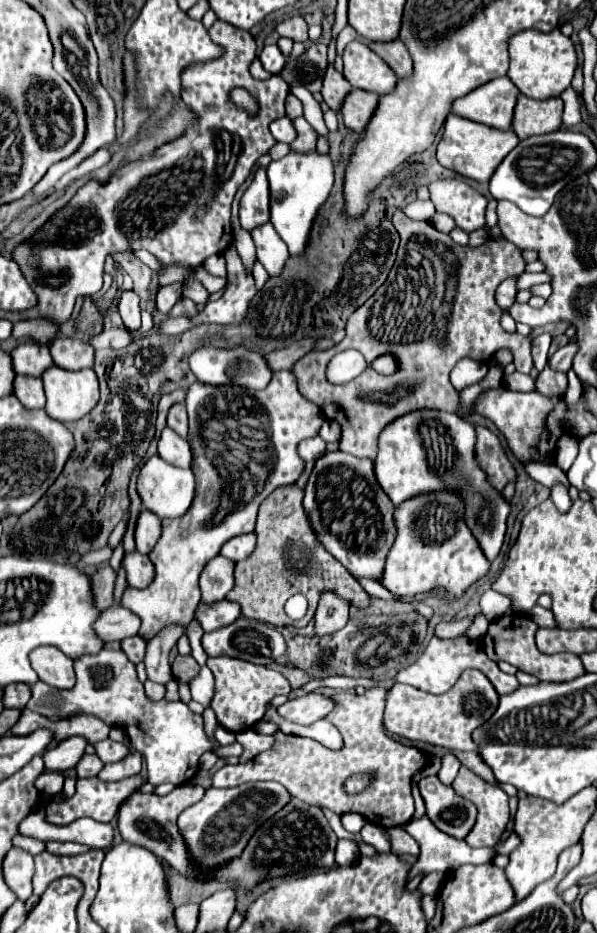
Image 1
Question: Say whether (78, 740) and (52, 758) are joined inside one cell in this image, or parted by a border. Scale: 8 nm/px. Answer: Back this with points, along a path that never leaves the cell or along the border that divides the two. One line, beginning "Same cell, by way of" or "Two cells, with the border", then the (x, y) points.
Same cell, by way of (65, 747)

